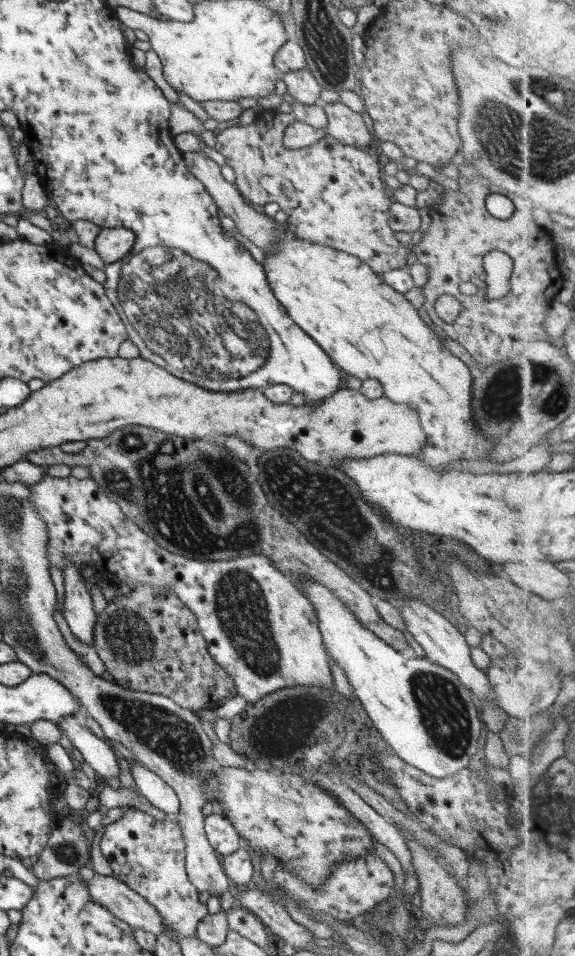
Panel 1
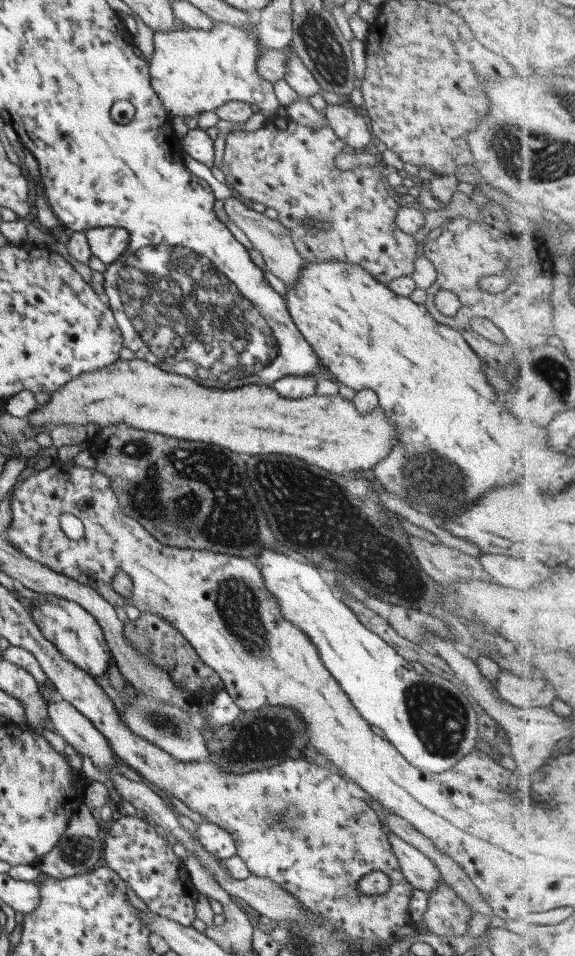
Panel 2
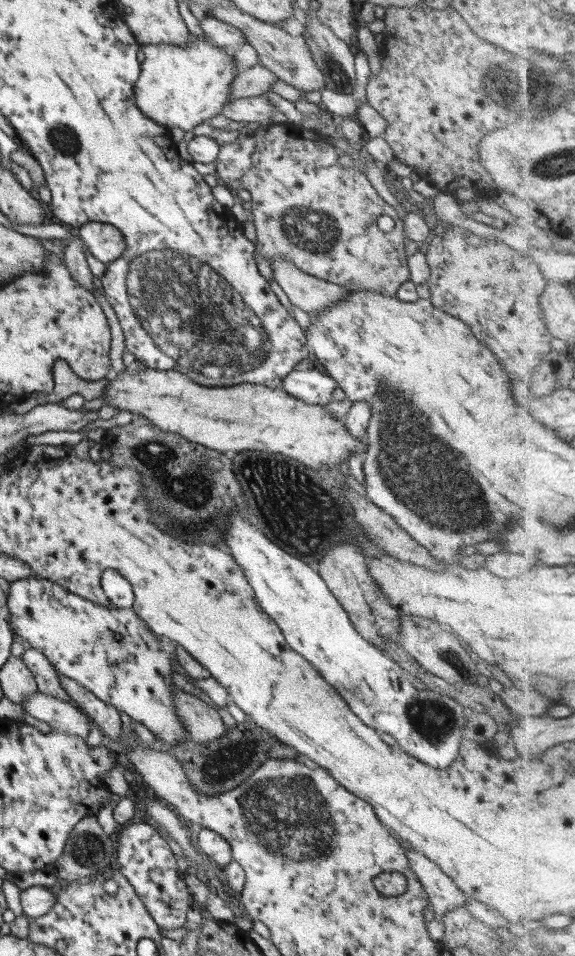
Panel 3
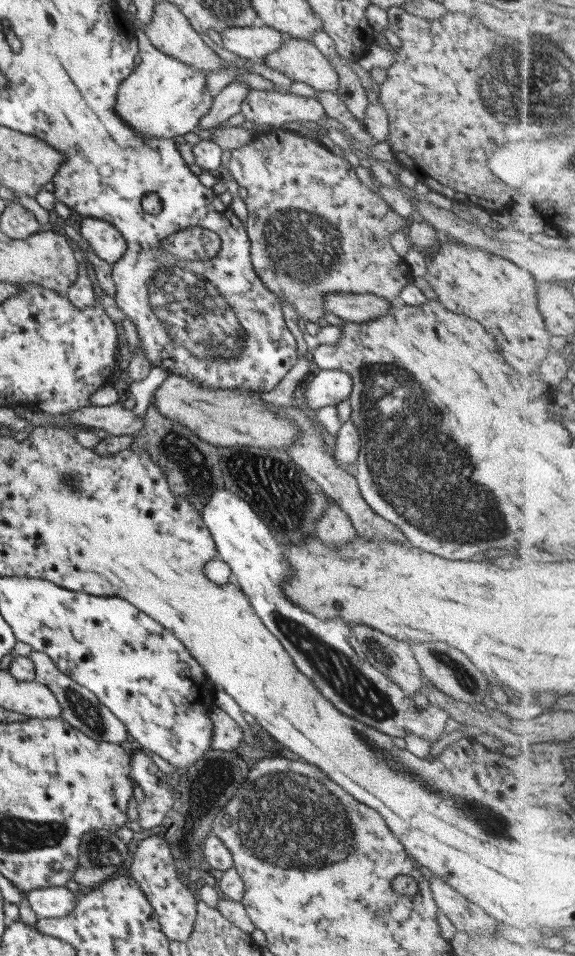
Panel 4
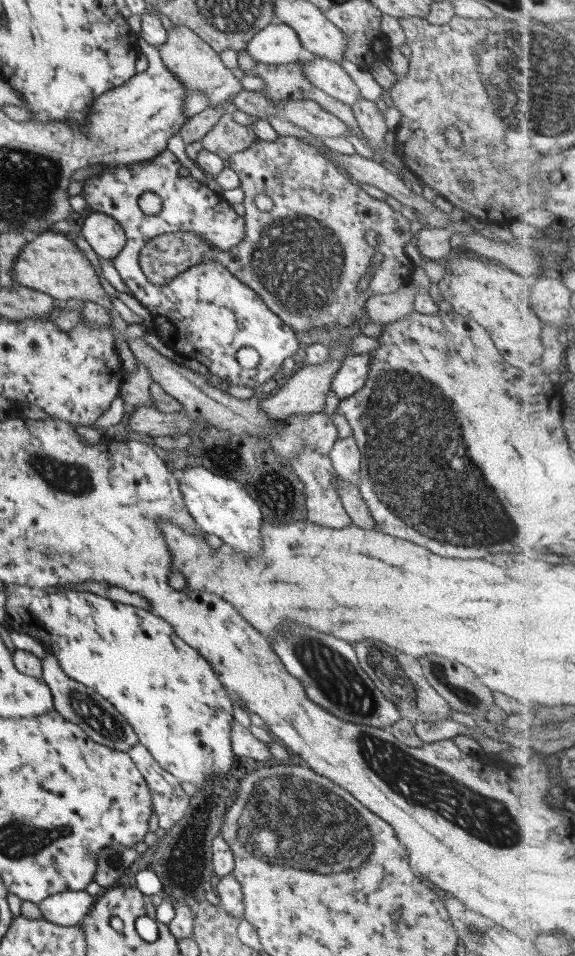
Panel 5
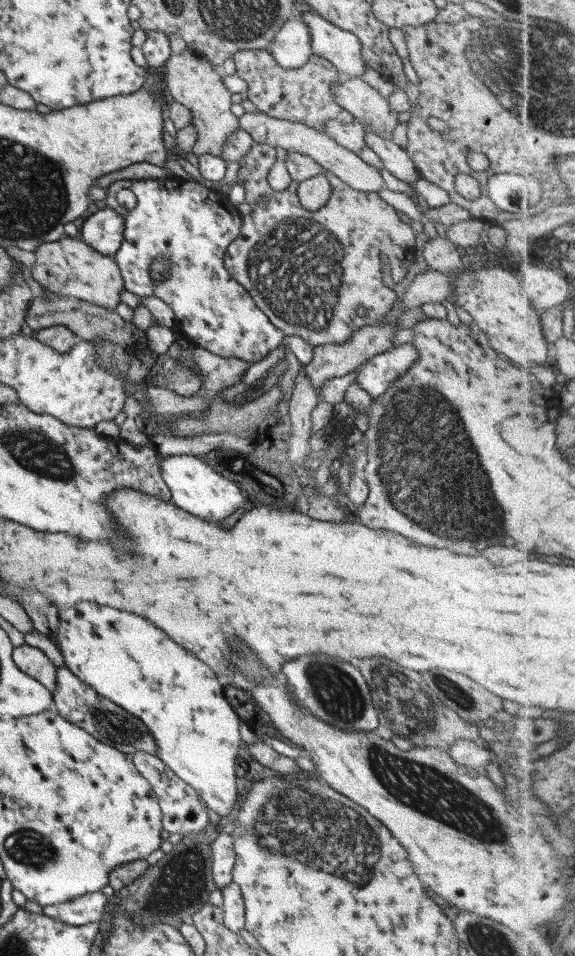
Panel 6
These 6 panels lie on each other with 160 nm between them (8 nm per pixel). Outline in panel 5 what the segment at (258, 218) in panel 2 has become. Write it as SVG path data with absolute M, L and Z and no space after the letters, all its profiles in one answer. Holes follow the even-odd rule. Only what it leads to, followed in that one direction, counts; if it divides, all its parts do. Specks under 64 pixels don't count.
M407 282L393 293L373 295L365 300L364 316L380 324L399 320L414 310L413 297L421 292Z

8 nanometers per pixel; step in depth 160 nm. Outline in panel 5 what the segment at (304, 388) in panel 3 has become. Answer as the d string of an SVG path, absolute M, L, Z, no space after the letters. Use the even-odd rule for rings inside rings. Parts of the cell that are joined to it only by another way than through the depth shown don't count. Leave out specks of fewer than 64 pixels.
M365 353L344 356L339 370L332 378L329 391L333 391L338 396L338 400L353 396L365 384L369 361L370 356Z

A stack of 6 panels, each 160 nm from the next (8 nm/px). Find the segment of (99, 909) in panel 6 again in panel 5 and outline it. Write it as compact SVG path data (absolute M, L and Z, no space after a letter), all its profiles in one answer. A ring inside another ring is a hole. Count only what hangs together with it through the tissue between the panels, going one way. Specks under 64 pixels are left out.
M65 891L44 898L37 906L42 919L70 927L83 921L94 901L95 897L86 891Z

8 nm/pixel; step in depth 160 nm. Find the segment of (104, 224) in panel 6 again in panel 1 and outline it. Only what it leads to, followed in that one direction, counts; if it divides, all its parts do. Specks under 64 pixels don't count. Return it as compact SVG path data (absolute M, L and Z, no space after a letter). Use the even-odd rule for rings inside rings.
M103 228L95 237L92 248L107 265L116 264L134 245L134 235L125 228Z

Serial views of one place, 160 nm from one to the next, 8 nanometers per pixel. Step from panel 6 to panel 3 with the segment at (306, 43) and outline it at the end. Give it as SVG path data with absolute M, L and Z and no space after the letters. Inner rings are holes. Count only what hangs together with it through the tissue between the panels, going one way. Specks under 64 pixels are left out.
M205 16L199 22L199 27L203 38L213 45L222 46L222 48L232 51L236 51L241 46L247 46L246 36L243 31L230 24L221 22L213 16Z

